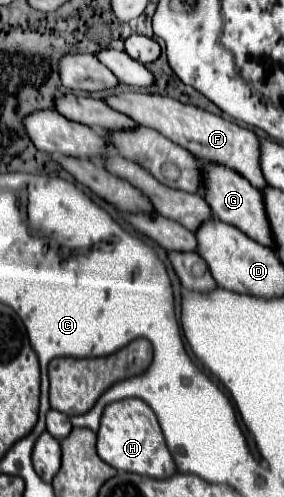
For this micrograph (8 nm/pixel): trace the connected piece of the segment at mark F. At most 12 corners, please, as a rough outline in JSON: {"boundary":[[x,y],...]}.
{"boundary":[[157,93],[105,97],[111,109],[253,187],[257,135]]}

